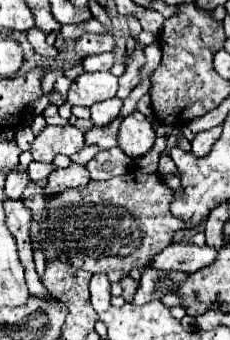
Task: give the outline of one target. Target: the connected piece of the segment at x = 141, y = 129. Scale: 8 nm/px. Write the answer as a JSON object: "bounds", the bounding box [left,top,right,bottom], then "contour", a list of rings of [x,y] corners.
{"bounds":[118,111,156,159],"contour":[[[134,111],[120,125],[118,147],[128,157],[136,159],[136,157],[146,155],[152,149],[154,139],[156,139],[156,135],[154,135],[154,129],[152,129],[150,121],[140,111]]]}

